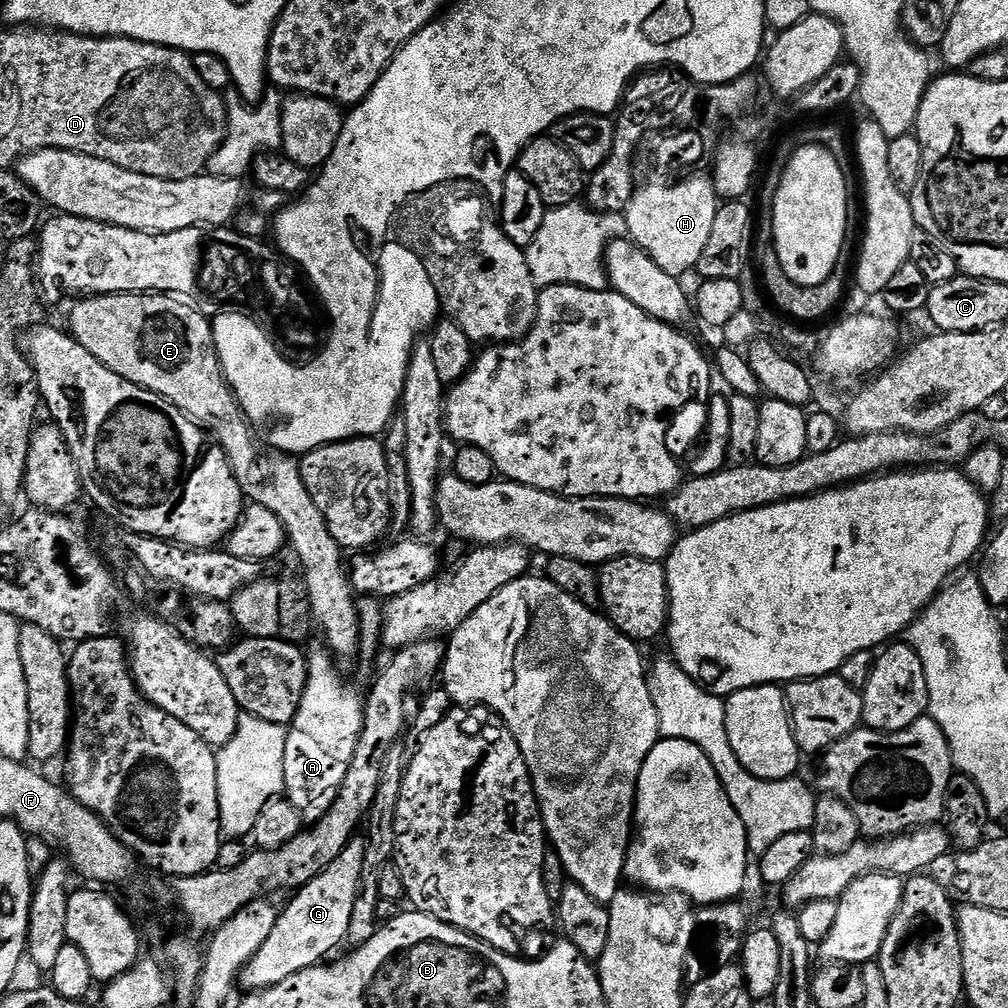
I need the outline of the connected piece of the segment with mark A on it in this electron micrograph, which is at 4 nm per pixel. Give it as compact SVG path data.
M327 647L307 649L308 681L296 717L288 728L284 759L284 792L301 817L318 821L334 802L354 758L364 726L365 697L344 681Z

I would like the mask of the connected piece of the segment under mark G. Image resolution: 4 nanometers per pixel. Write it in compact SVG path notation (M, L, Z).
M353 838L348 845L310 882L306 882L295 893L288 905L283 905L278 922L274 922L274 931L258 954L246 962L238 977L239 987L248 992L258 992L281 984L286 978L298 974L307 968L327 961L332 951L347 941L350 930L350 913L354 910L354 898L358 898L358 886L362 878L362 858L365 841Z

